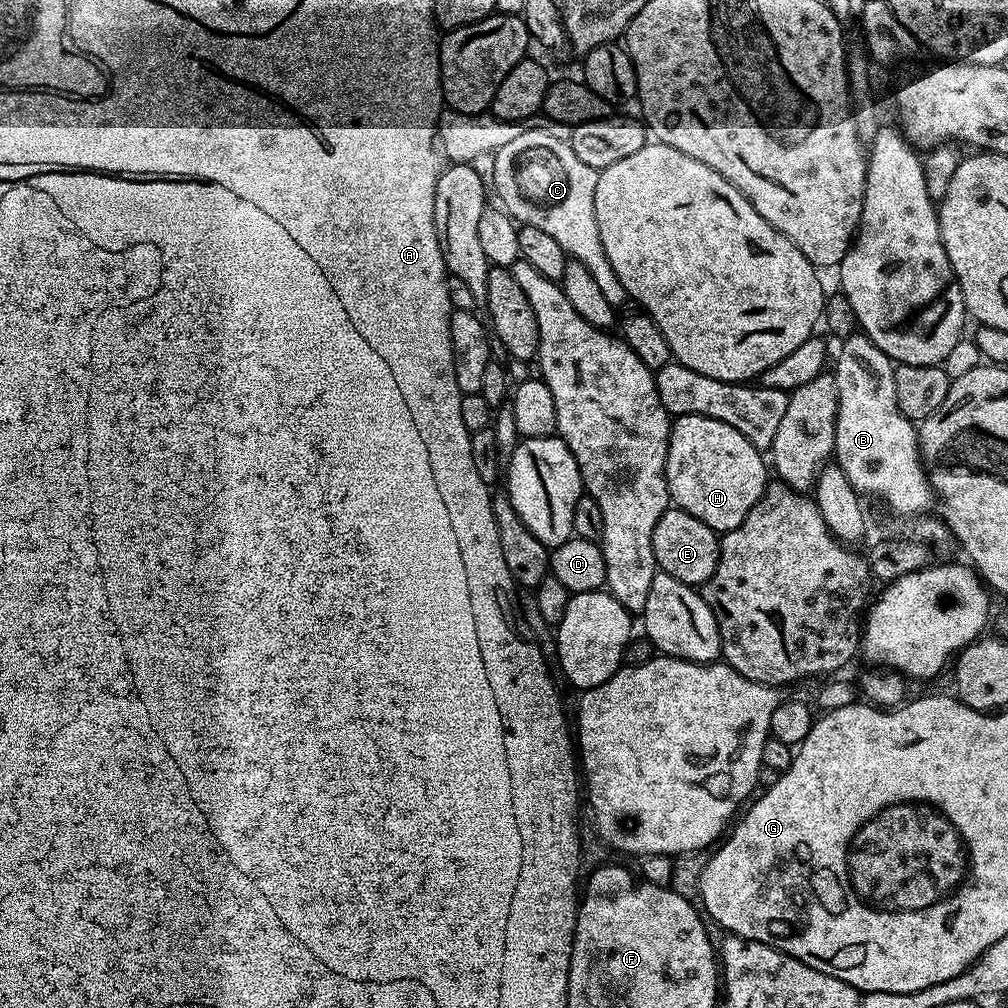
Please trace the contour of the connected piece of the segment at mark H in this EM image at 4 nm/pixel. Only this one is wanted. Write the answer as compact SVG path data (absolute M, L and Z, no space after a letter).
M698 414L677 416L668 433L664 477L675 507L692 514L717 534L734 530L762 498L770 483L770 468L756 448L734 426Z

